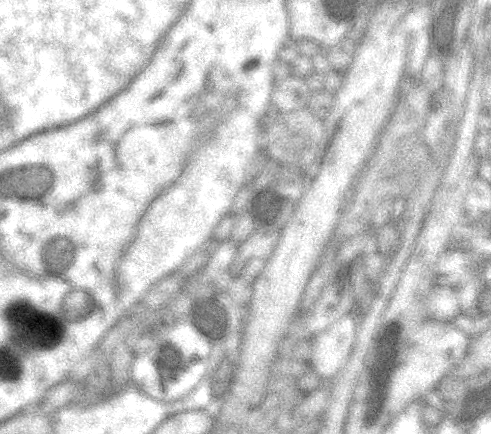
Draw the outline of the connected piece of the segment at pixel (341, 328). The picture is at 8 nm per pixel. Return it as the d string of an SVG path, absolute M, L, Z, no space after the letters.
M350 313L312 338L311 367L324 382L333 380L346 364L354 347L356 328Z

